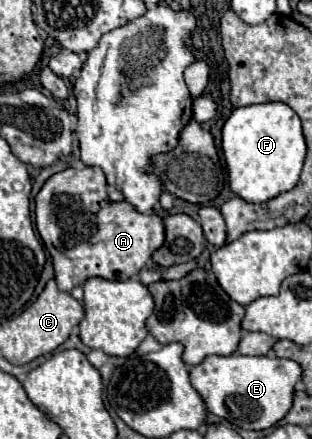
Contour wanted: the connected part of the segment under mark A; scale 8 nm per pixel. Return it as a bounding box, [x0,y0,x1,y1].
[36,166,164,292]

